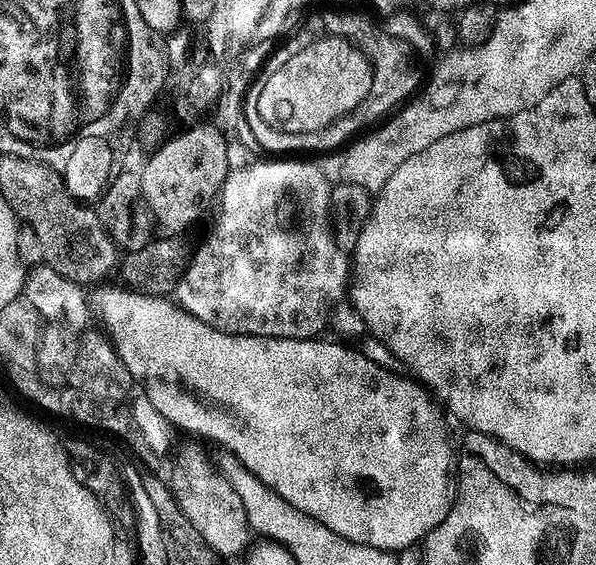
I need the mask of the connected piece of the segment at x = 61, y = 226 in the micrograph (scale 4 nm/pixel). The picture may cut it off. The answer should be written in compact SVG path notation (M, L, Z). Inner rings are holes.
M26 157L20 161L20 211L16 218L23 221L41 242L44 263L53 267L62 277L81 285L95 284L103 275L117 266L118 244L100 224L100 216L87 202L68 192L63 179L53 167Z

